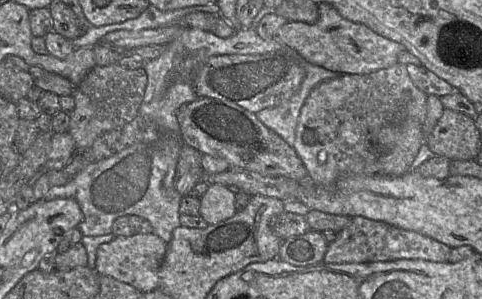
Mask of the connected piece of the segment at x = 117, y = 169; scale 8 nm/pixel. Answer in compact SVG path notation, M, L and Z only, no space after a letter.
M133 144L88 165L67 184L50 188L43 200L75 199L83 213L83 219L76 228L83 236L110 234L115 219L124 215L138 215L148 220L153 233L168 243L174 229L181 226L179 207L183 196L174 186L178 159L179 156L172 158L150 144Z

